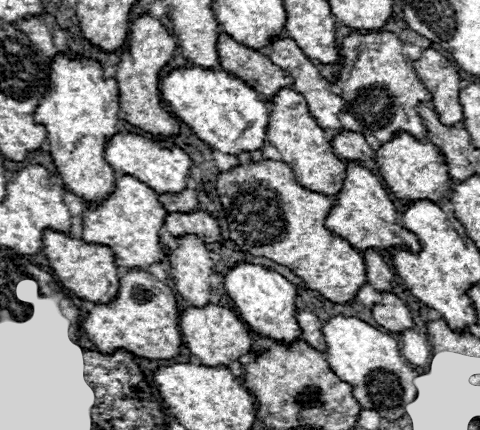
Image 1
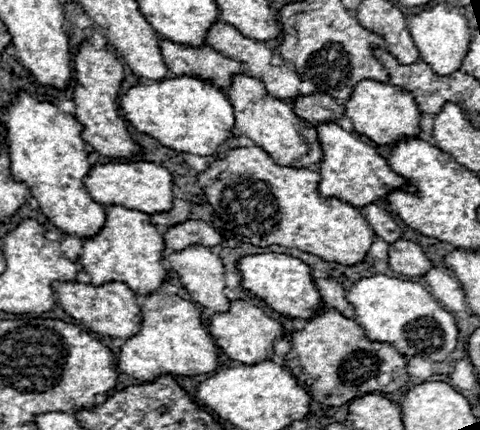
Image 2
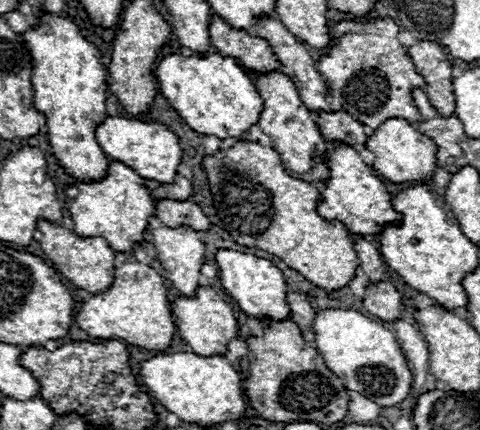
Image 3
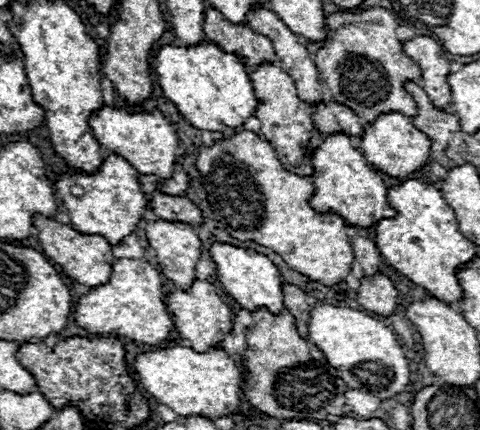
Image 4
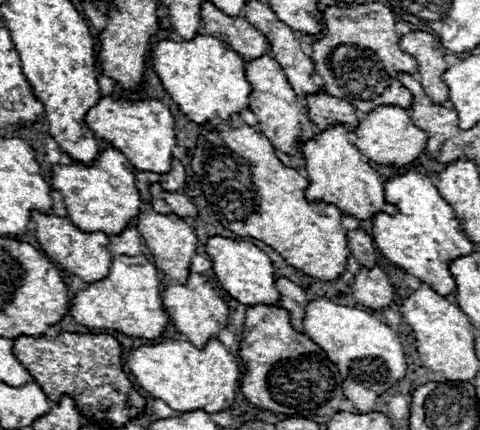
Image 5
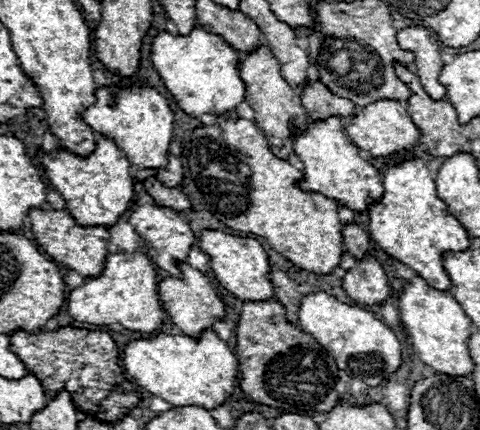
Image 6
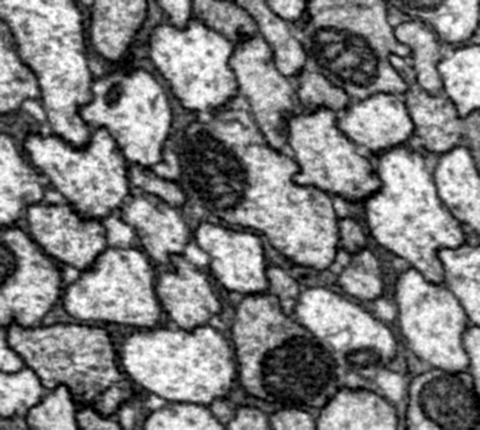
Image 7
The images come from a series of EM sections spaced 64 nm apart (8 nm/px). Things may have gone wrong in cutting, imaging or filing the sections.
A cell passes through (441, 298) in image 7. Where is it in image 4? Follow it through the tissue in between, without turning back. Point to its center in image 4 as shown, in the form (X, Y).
(451, 347)

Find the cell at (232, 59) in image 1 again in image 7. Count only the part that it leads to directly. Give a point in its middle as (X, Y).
(227, 17)

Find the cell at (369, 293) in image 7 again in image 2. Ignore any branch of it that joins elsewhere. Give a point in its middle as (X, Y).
(405, 257)

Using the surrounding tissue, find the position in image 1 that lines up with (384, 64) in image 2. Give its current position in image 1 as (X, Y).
(423, 114)

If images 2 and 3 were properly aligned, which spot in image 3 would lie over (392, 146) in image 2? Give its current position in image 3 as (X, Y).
(406, 195)

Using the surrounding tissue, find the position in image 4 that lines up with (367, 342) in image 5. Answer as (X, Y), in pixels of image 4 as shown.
(367, 342)

